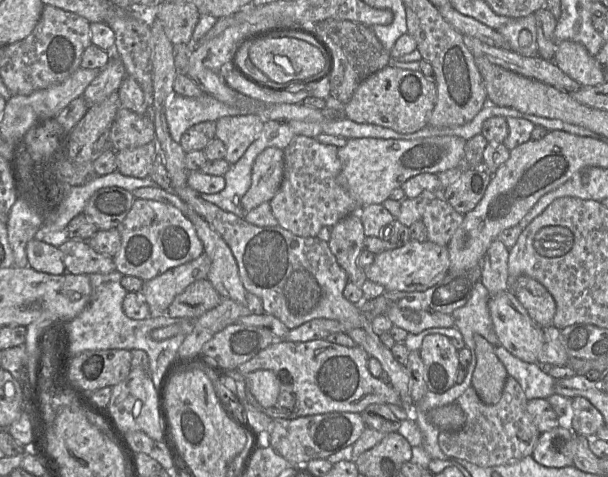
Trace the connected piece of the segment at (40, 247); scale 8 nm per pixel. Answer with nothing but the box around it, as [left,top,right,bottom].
[26,238,66,275]

